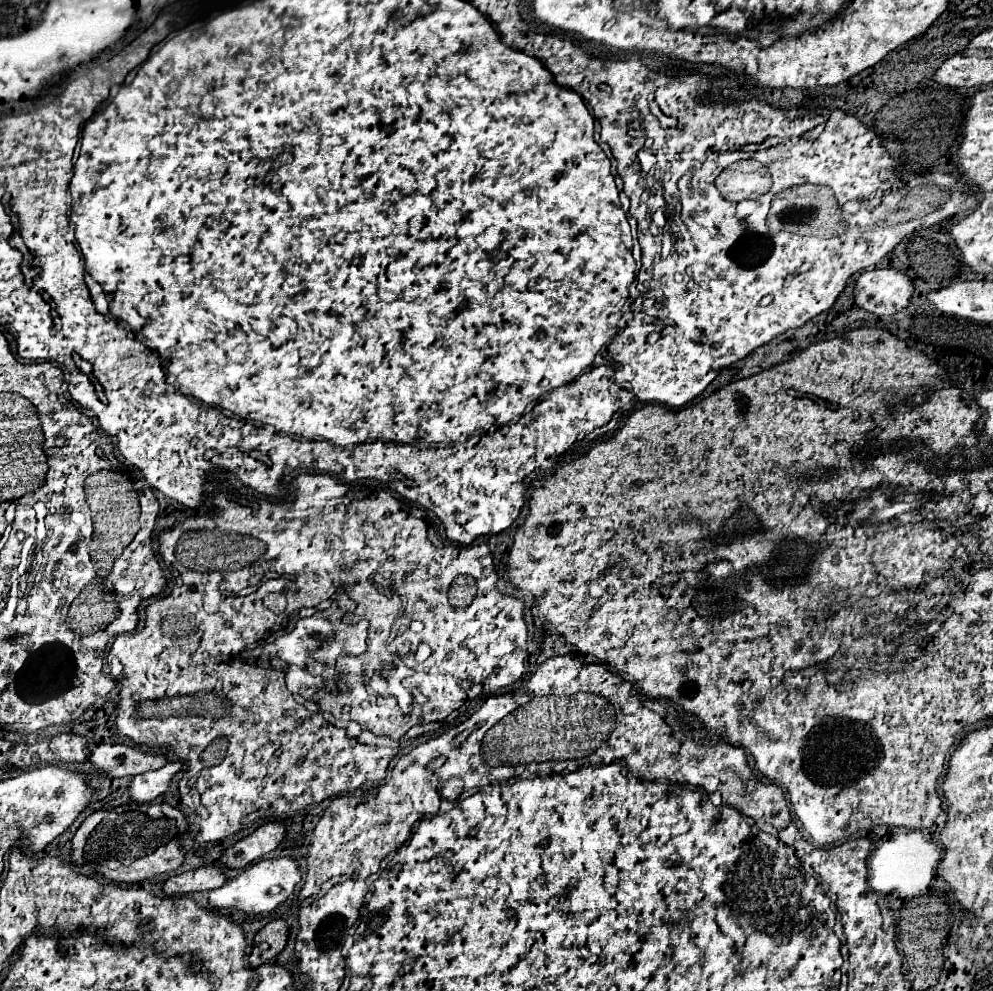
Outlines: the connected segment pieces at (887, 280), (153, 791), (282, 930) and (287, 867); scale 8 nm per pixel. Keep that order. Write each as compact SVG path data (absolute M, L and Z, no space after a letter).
M866 270L854 284L856 306L878 316L888 316L902 310L910 296L910 280L896 270Z
M168 762L166 766L154 770L154 772L144 772L132 778L128 792L134 802L152 802L156 796L164 794L168 788L170 778L182 768L180 762Z
M274 920L266 924L254 936L254 946L250 954L250 966L258 968L260 964L270 962L276 954L280 954L288 940L288 924L284 920Z
M272 858L272 860L258 860L256 864L248 866L242 874L226 880L224 886L210 890L208 902L214 910L242 910L246 914L260 914L272 912L280 902L284 902L292 892L294 886L300 882L300 870L294 860L290 858Z

